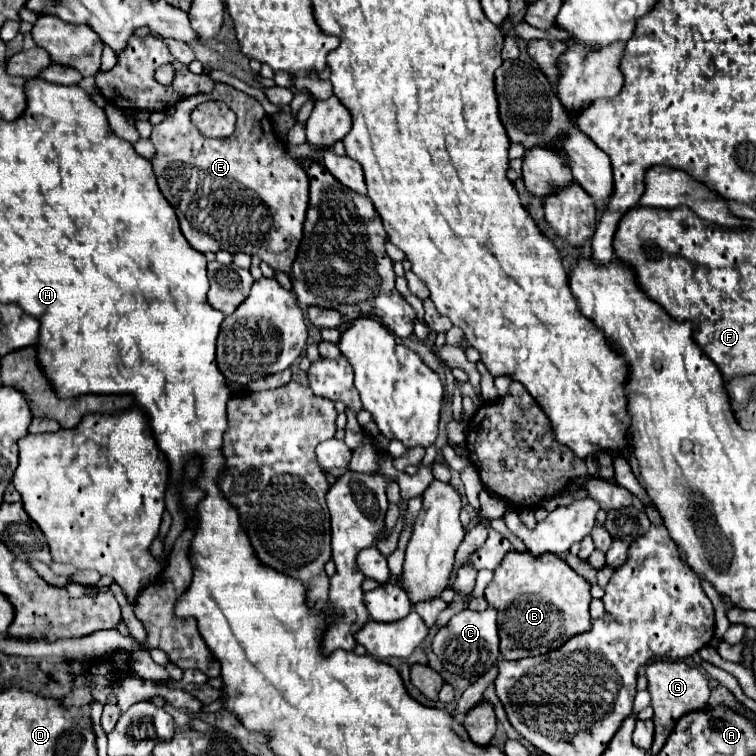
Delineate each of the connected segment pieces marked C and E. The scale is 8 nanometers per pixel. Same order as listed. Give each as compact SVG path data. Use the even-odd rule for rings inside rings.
M466 608L456 616L452 616L450 622L438 630L438 634L432 640L432 652L442 660L448 672L466 680L476 680L498 662L498 656L500 656L498 644L500 644L500 638L498 638L498 626L496 626L496 610L486 608L484 612L474 612Z
M216 84L210 94L196 94L184 98L176 104L176 112L166 116L164 122L152 128L150 136L156 154L150 158L154 168L160 192L172 204L184 238L198 252L218 252L226 250L230 254L244 252L250 256L258 256L262 262L272 266L276 272L292 272L292 262L296 260L296 252L302 240L302 224L308 208L308 176L300 166L300 160L292 158L286 152L286 146L278 136L274 136L274 126L270 116L264 112L260 102L228 84ZM216 98L240 98L240 112L236 120L236 132L230 138L208 140L190 124L190 110L198 104L216 100Z

